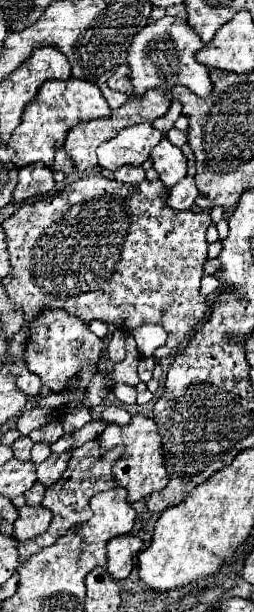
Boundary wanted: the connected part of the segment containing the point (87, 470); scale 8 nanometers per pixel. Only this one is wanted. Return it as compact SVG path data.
M94 439L94 441L88 441L88 443L84 443L82 447L76 447L76 449L80 449L80 451L76 451L76 453L86 453L86 455L84 455L84 457L72 457L70 463L68 463L68 469L62 473L62 477L60 477L54 485L50 485L50 487L46 489L42 505L44 505L48 511L52 511L52 523L50 523L50 527L48 527L42 535L34 537L32 541L22 541L22 543L18 543L20 563L30 561L30 557L32 557L34 553L38 553L42 547L52 545L52 543L54 543L58 537L62 537L70 527L82 525L84 521L88 521L88 519L92 517L92 511L90 511L90 507L88 507L90 497L92 497L94 493L100 493L100 491L106 491L106 489L116 487L116 481L114 481L114 477L112 477L112 466L120 458L120 455L124 453L123 446L117 446L112 449L112 451L108 451L108 453L102 455L102 453L100 453L100 441Z

